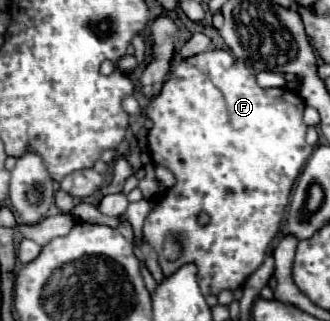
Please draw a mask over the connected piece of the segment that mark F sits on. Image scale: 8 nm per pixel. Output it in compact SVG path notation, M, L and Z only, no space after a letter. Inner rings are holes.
M203 51L195 57L189 57L189 59L183 59L179 65L173 67L173 77L169 77L169 81L165 83L165 89L161 89L161 97L157 97L157 101L153 101L153 105L147 105L147 117L153 121L153 127L149 131L149 147L151 147L151 159L157 163L157 165L163 165L167 169L173 171L175 179L177 179L177 185L173 189L167 189L159 199L157 199L157 205L155 209L149 213L149 217L145 219L145 225L143 225L143 239L159 253L159 263L161 263L161 269L163 273L173 273L173 269L177 269L177 265L183 265L185 261L193 261L199 269L197 277L199 277L199 285L201 285L201 291L205 295L217 295L219 291L223 289L237 289L239 285L243 285L247 281L247 277L257 271L257 267L265 261L265 251L269 247L269 243L273 241L273 237L277 235L279 231L279 225L281 225L281 211L287 207L289 203L289 195L291 195L291 189L293 189L293 183L295 179L299 177L301 169L305 167L305 161L311 157L313 153L313 147L305 143L305 131L307 131L307 125L303 123L303 111L305 111L305 103L301 101L301 95L293 89L263 89L257 85L255 81L255 73L243 63L243 61L237 61L229 51ZM205 211L211 221L207 227L201 227L197 223L197 215ZM167 239L175 239L179 245L181 245L181 255L179 259L175 261L167 261L167 257L163 255L163 243Z

